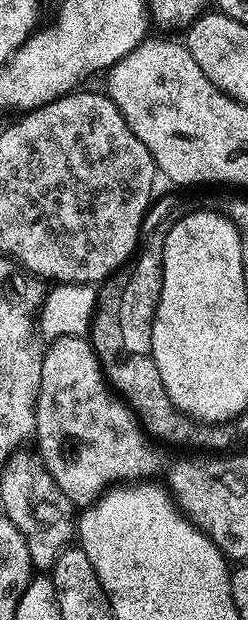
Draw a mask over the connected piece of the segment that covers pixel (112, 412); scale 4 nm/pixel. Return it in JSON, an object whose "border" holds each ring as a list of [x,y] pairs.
{"border":[[[90,356],[88,360],[47,359],[41,365],[44,376],[37,392],[35,449],[59,491],[75,507],[92,505],[118,483],[137,483],[140,477],[157,473],[157,453],[135,424],[133,410],[113,392],[99,359]]]}

